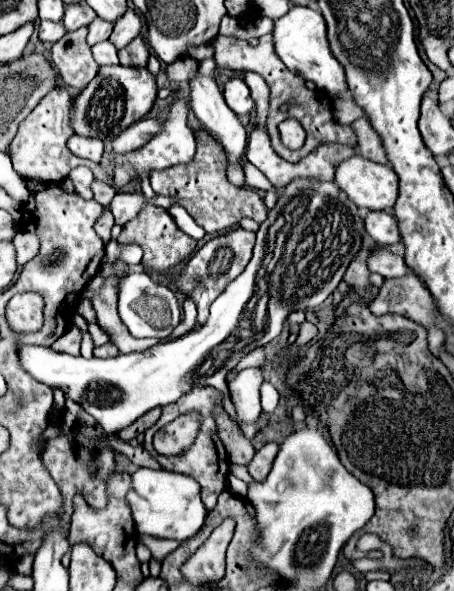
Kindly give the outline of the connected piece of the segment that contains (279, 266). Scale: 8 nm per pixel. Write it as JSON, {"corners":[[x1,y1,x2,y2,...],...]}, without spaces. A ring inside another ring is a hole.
{"corners":[[296,178,282,190,276,208,270,210,264,224,260,224,252,260,248,262,246,270,236,280,232,280,232,284,228,284,228,288,218,296,218,300,214,300,214,304,210,306,210,318,204,326,198,326,194,328,194,332,188,332,172,342,158,342,146,352,120,354,116,358,106,358,106,360,102,358,86,360,84,356,54,352,52,348,46,346,20,344,18,346,20,364,34,380,46,384,52,390,60,388,64,392,64,398,76,400,90,416,96,418,98,426,106,436,118,434,120,430,136,422,142,414,146,414,154,406,166,406,170,402,176,402,176,398,186,394,192,386,212,386,226,396,226,374,240,362,242,356,246,356,254,348,272,342,282,332,284,320,288,318,290,310,316,308,336,290,348,264,352,262,352,258,362,246,362,236,364,236,364,222,356,210,356,204,352,204,344,196,344,192,338,192,334,182],[262,296,268,296,266,316,262,316,256,304,262,300]]}

